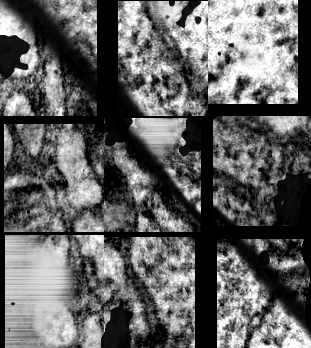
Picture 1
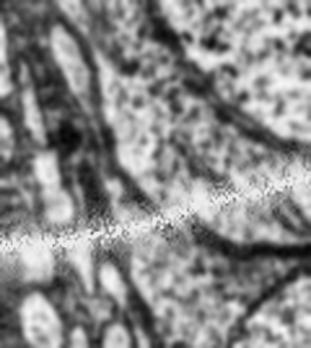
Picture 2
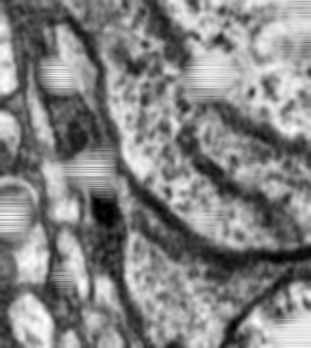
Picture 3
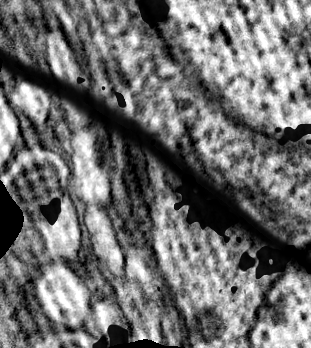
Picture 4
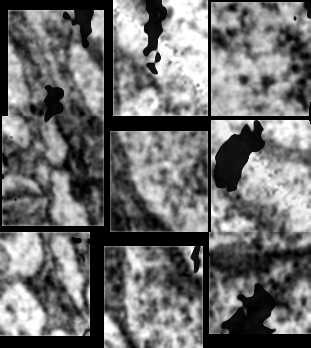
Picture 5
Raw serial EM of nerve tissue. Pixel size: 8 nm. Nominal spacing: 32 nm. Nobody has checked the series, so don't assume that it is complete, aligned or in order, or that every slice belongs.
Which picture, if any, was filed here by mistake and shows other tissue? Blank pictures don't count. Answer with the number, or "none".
none

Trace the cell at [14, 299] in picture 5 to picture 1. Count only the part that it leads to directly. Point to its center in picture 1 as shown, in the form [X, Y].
[54, 324]

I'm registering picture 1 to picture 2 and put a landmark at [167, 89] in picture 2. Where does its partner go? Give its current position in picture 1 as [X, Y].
[168, 107]

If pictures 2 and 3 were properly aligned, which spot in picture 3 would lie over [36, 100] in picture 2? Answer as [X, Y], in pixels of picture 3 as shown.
[43, 98]

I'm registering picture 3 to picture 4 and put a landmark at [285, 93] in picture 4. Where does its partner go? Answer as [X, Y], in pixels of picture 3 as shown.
[285, 100]

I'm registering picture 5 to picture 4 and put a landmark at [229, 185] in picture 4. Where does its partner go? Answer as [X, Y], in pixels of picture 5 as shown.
[240, 197]

